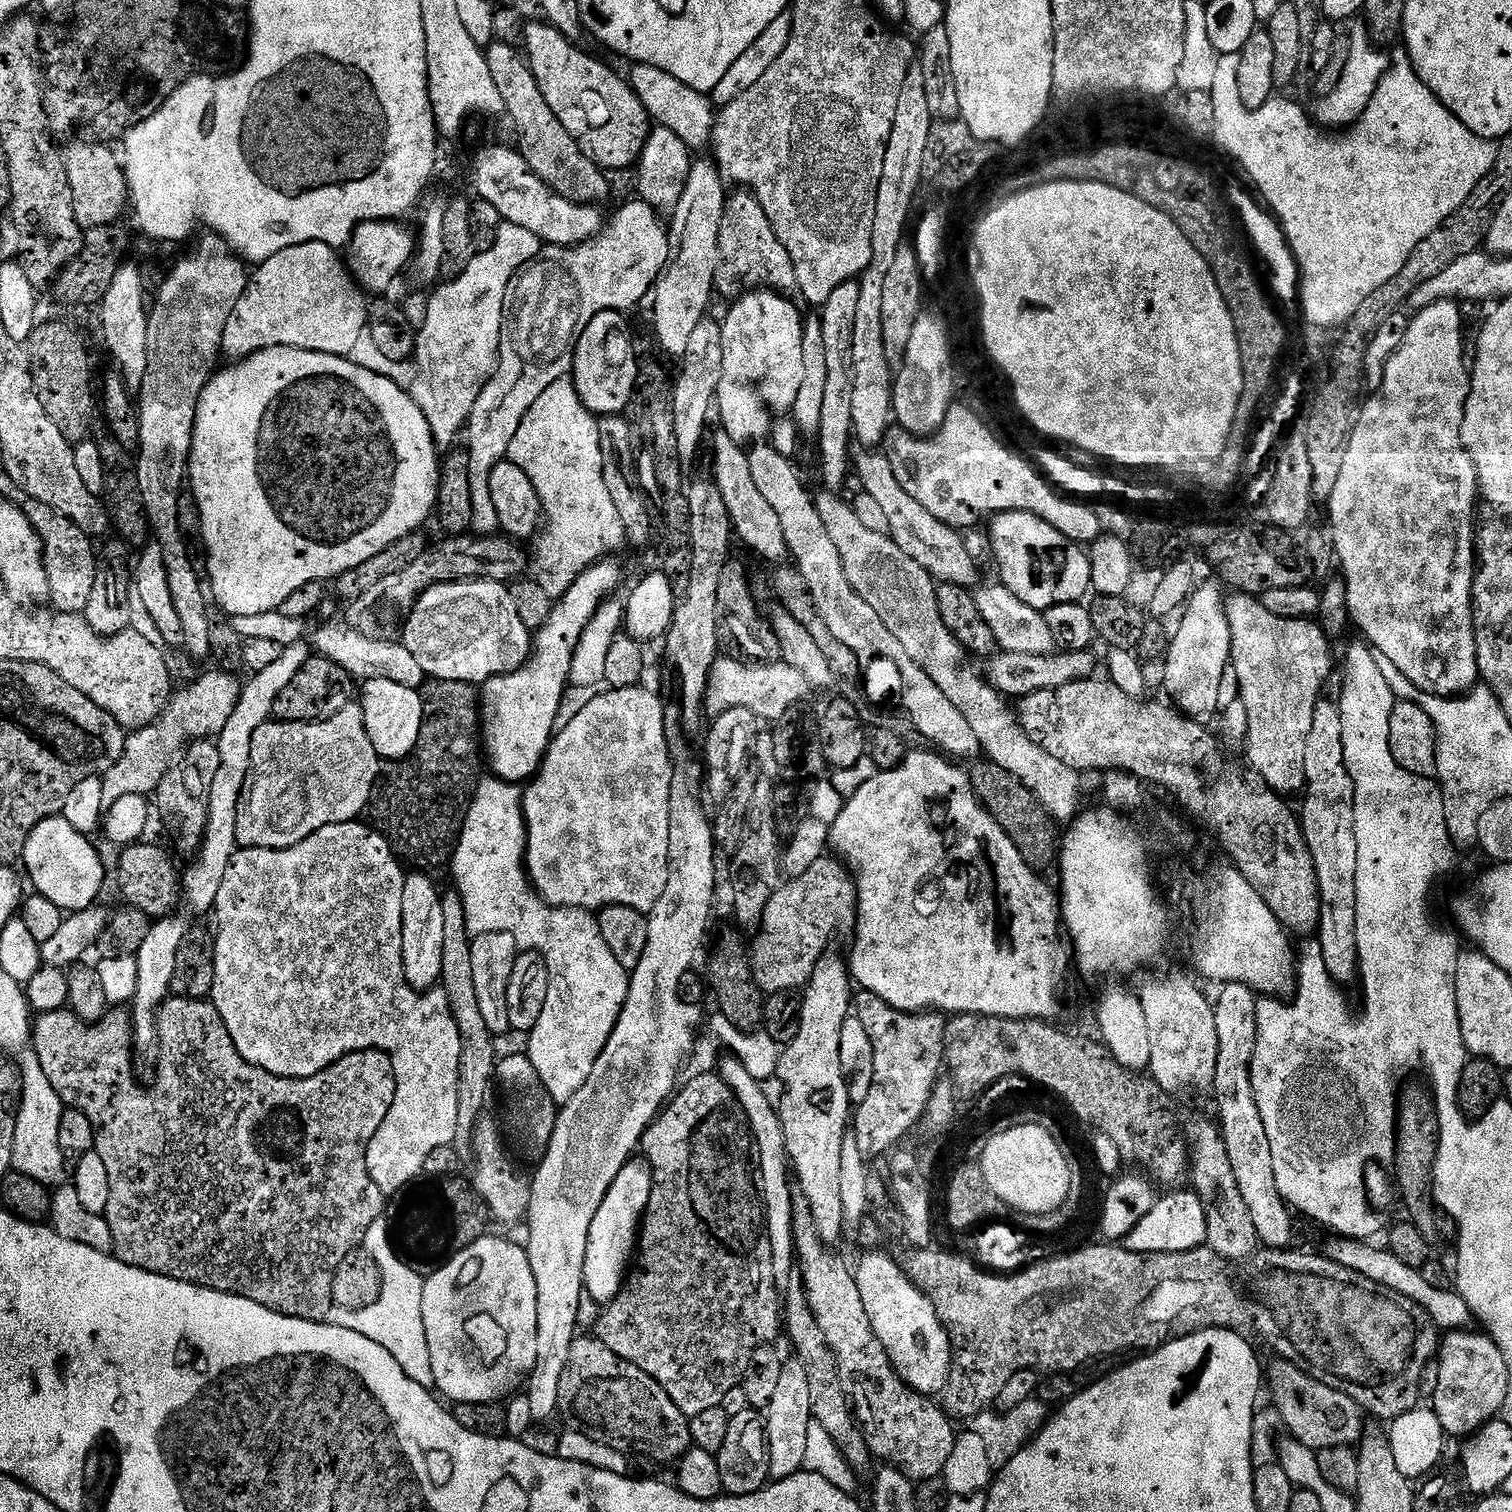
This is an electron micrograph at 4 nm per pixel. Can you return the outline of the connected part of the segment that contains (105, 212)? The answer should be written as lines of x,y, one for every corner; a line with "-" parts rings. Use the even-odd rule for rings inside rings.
106,144
71,145
73,148
63,153
66,172
69,175
70,187
73,190
74,218
82,227
98,227
107,224
115,225
120,215
130,204
128,178
124,175
121,157
112,153
113,149

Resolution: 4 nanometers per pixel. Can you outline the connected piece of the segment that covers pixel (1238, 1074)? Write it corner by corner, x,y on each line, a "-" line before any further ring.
1225,984
1214,996
1214,1026
1218,1026
1218,1064
1214,1070
1212,1088
1216,1092
1216,1108
1220,1111
1218,1127
1220,1137
1224,1140
1226,1154
1230,1154
1230,1166
1234,1170
1234,1178
1238,1178
1238,1191
1246,1202
1246,1210
1250,1210
1250,1218
1254,1218
1254,1230
1258,1234
1261,1245
1268,1250
1284,1250
1292,1240
1292,1216
1282,1194
1278,1190
1278,1182
1274,1182
1274,1158
1270,1155
1270,1138
1266,1134
1266,1125
1262,1122
1262,1114
1258,1114
1258,1104
1254,1102
1252,1090
1252,1055
1256,1045
1256,1006
1257,993
1245,984

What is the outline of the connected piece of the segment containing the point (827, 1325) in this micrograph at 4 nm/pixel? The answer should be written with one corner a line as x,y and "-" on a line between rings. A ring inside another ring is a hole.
793,1195
792,1206
798,1274
804,1279
810,1310
814,1310
818,1326
822,1326
822,1334
826,1334
826,1342
830,1342
842,1390
868,1440
869,1452
877,1461
884,1460
880,1462
904,1472
914,1482
943,1477
958,1435
957,1429
952,1429
953,1421
935,1399
920,1395
901,1380
882,1342
878,1342
874,1326
870,1326
853,1269
847,1268
832,1253
835,1251
822,1242
818,1226
814,1226
814,1214
810,1214
803,1196

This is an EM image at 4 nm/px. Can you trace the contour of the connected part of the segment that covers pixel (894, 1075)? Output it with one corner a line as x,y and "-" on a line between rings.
863,990
855,993
854,1016
862,1022
862,1026
866,1026
866,1034
870,1034
870,1042
874,1046
874,1082
870,1086
870,1094
866,1094
866,1102
857,1104
854,1108
854,1135
858,1142
858,1150
865,1158
873,1158
872,1156
882,1155
884,1151
887,1153
893,1147
892,1140
902,1139
908,1132
908,1124
921,1119
928,1097
936,1089
946,1064
944,1058
946,1020
938,1012
900,1012
897,1008
882,1002
882,998
878,998
873,992

